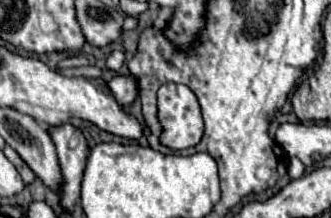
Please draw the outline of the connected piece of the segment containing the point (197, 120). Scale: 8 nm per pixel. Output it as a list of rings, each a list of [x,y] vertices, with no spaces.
[[[164,84],[158,90],[158,118],[162,122],[162,144],[190,148],[202,138],[202,114],[196,96],[182,84]]]

